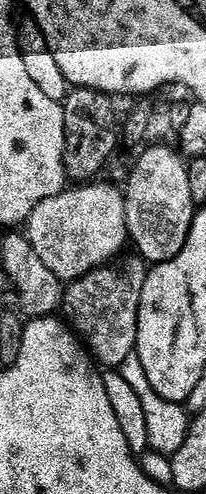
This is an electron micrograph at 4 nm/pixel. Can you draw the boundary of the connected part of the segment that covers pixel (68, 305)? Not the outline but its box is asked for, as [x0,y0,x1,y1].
[62,266,140,370]

